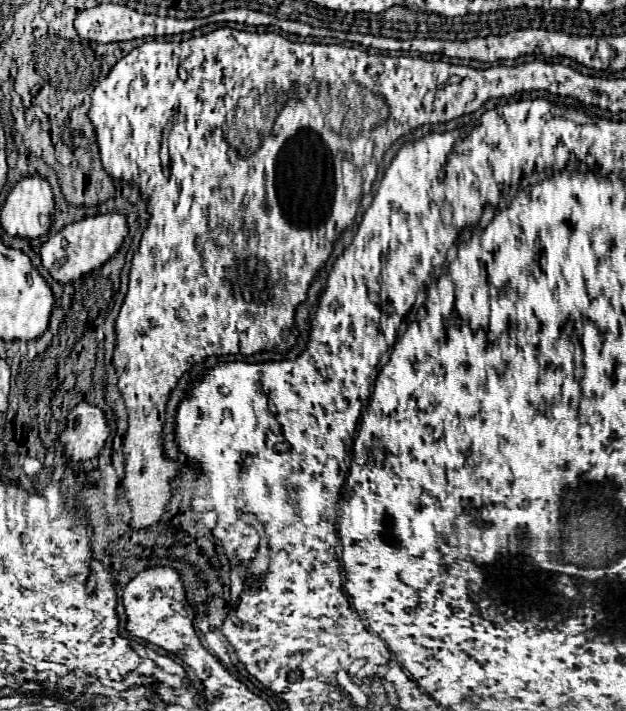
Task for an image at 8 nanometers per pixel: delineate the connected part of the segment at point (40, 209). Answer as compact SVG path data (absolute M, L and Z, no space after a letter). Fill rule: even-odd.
M27 176L9 192L1 210L1 226L9 236L41 238L47 234L47 228L39 226L39 216L51 214L53 208L51 184L41 176Z

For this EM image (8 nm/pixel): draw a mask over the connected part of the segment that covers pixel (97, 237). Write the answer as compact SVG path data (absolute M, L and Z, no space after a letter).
M107 212L107 214L97 214L97 216L83 218L75 224L65 226L61 232L51 236L41 246L43 266L49 270L49 274L57 282L61 282L61 284L75 282L83 274L89 274L91 270L103 266L109 258L113 258L117 254L117 250L121 248L123 240L127 238L127 234L129 234L129 226L127 226L127 216L125 214Z

